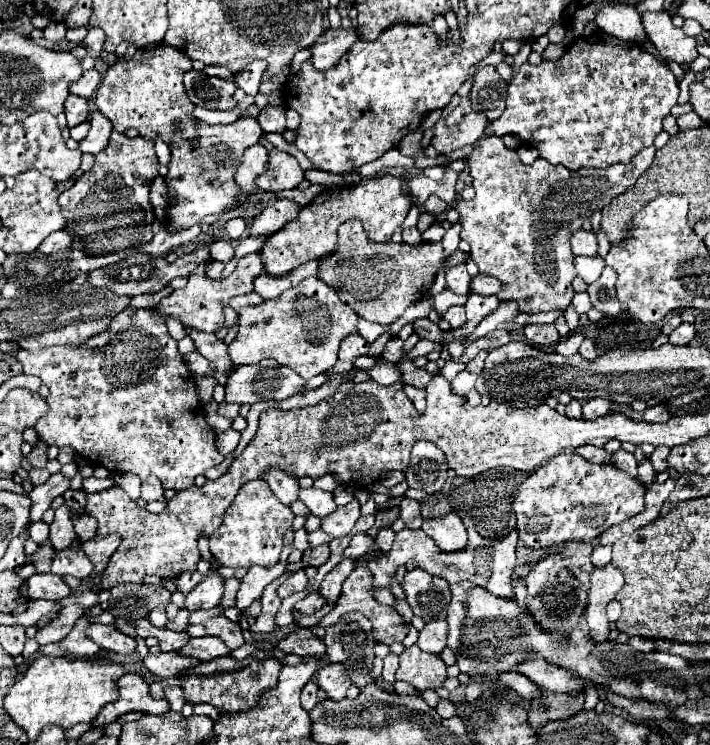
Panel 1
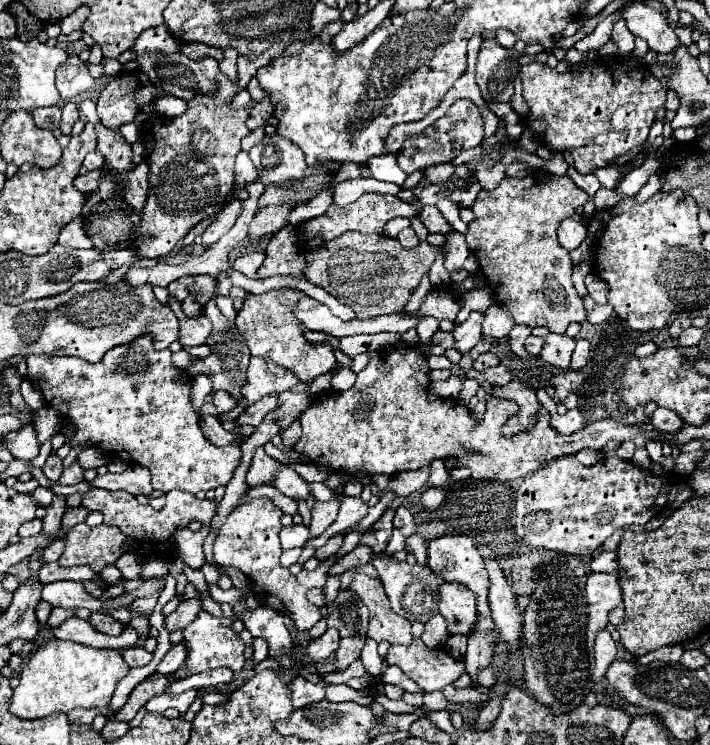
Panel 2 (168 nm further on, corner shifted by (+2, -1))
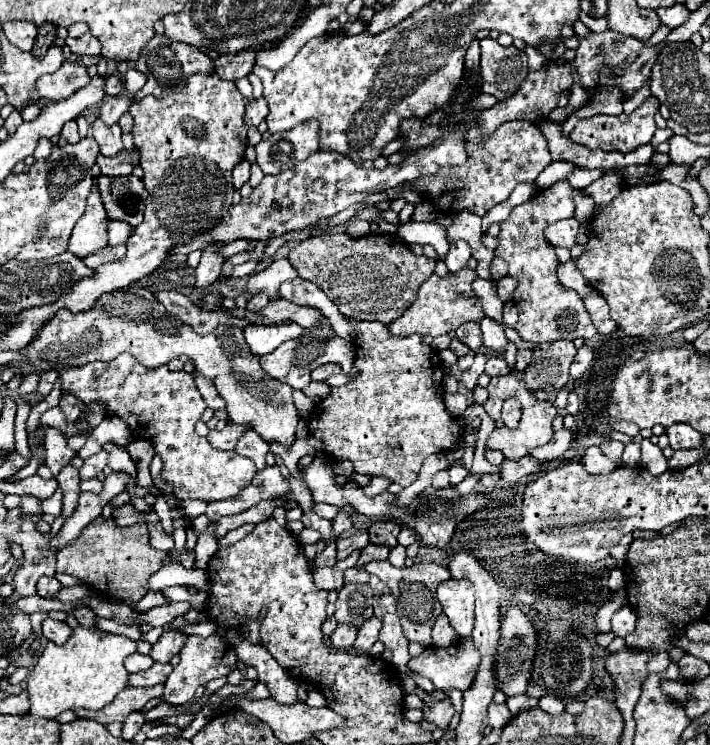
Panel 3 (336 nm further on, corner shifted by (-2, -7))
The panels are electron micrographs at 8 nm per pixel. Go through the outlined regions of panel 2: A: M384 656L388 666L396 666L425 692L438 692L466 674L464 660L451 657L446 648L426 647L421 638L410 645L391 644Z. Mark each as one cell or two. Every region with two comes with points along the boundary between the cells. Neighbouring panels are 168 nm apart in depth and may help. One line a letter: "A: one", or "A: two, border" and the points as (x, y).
A: one

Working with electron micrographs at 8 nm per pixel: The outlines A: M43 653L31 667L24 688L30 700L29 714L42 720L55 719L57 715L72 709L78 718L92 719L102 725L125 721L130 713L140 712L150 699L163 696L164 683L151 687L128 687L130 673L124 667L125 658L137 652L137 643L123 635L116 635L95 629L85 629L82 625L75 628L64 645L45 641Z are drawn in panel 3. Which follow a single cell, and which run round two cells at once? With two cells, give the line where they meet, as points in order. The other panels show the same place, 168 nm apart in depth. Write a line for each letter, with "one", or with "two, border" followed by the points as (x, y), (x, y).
A: two, border (127, 686), (101, 709), (94, 711), (78, 708), (75, 710)

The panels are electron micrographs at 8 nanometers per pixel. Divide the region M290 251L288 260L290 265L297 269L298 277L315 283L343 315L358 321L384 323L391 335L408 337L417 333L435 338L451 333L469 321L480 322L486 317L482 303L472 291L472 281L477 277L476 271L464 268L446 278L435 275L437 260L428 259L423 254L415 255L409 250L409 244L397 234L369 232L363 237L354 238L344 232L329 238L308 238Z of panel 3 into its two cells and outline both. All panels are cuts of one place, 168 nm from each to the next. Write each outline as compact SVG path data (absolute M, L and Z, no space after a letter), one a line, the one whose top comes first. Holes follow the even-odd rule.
M344 232L329 238L308 238L290 251L288 260L298 277L315 283L348 319L384 324L412 305L421 284L434 275L437 263L412 253L397 234L369 232L354 238Z
M469 268L461 269L461 272L446 278L435 274L431 275L419 287L417 297L412 305L401 316L386 324L389 333L399 335L399 337L408 337L408 335L417 333L435 338L438 335L451 333L469 321L480 322L484 320L486 316L482 309L482 303L472 291L472 281L475 277L477 277L477 272L471 271Z

